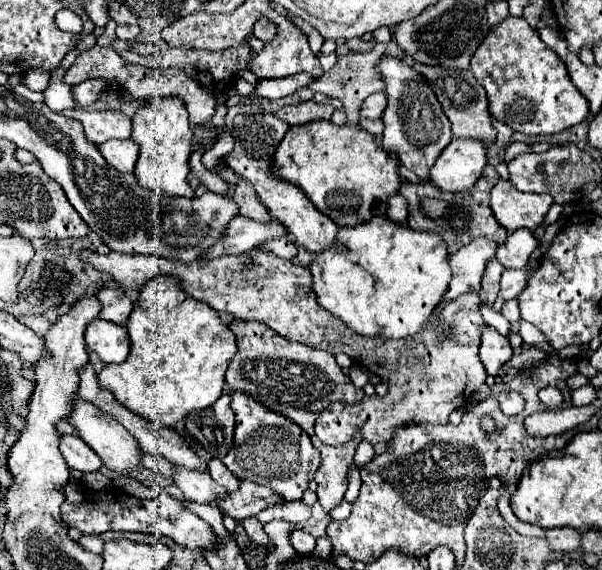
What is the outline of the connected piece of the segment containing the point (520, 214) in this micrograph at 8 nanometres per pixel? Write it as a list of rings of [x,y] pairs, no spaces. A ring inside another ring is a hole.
[[[498,181],[492,189],[492,211],[498,223],[514,233],[516,229],[538,229],[554,203],[550,195],[522,193],[510,181]]]

